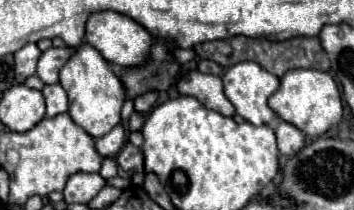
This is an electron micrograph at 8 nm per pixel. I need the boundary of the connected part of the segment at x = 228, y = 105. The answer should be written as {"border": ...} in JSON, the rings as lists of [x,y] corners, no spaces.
{"border":[[[194,70],[194,72],[184,74],[176,86],[178,86],[180,94],[198,98],[206,108],[226,114],[226,116],[234,116],[234,106],[222,92],[222,78],[220,76],[202,74],[202,72]]]}

